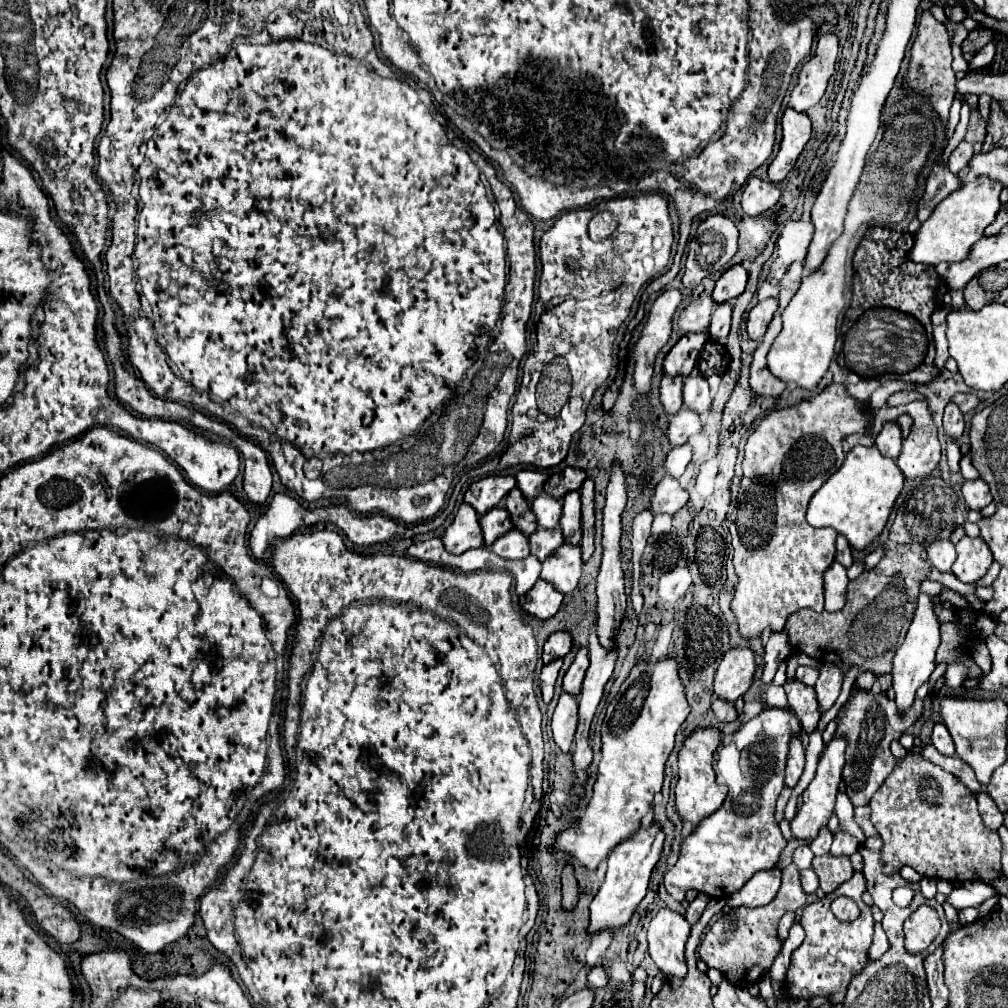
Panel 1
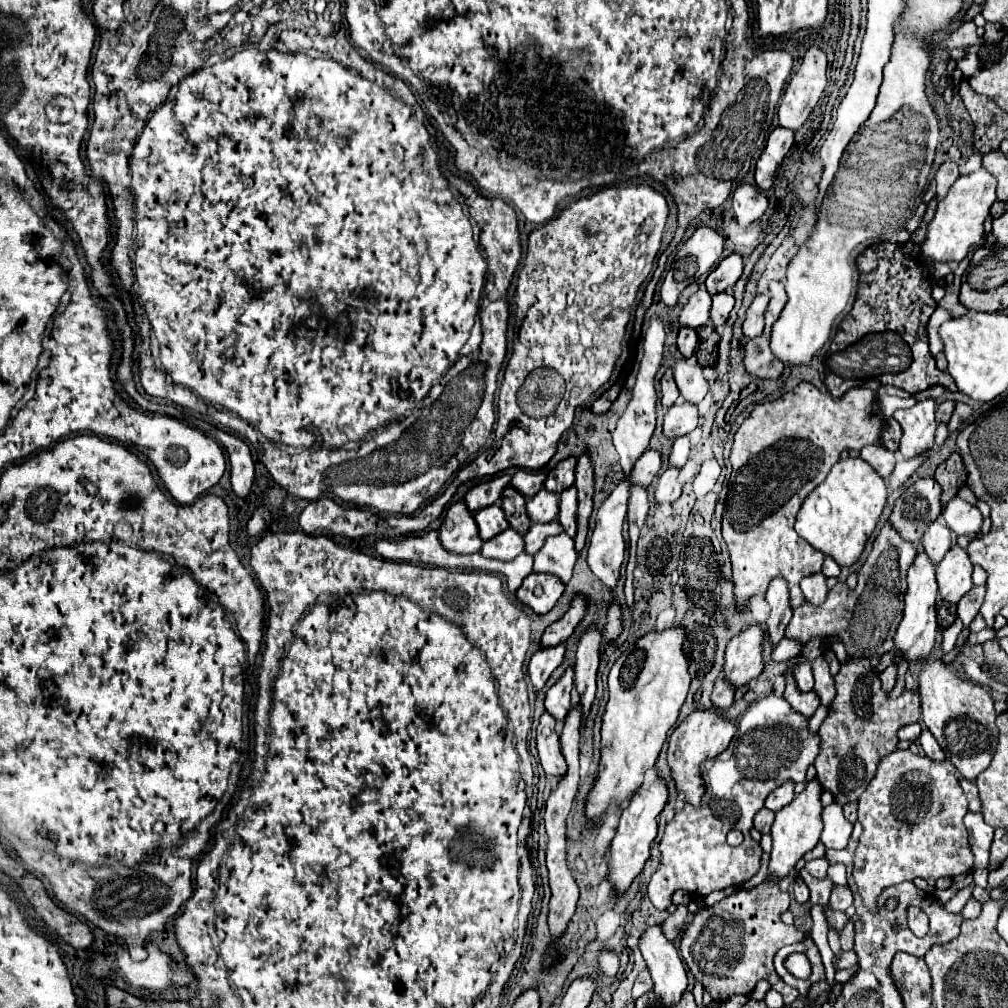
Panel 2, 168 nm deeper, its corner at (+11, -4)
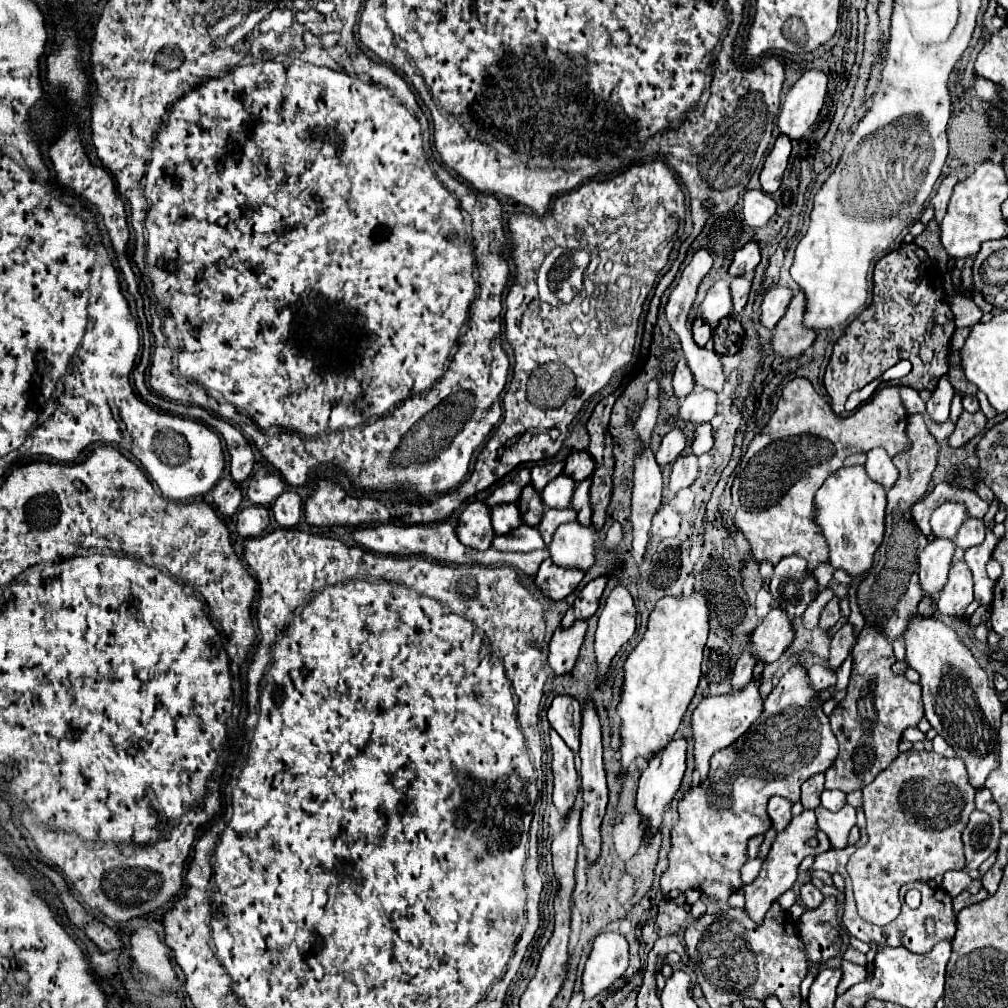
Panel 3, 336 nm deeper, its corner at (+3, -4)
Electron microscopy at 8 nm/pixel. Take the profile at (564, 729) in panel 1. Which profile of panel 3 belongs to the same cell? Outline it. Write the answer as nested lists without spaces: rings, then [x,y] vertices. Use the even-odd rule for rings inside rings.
[[[551,728],[551,752],[553,752],[553,804],[561,812],[561,816],[567,816],[567,812],[575,804],[575,796],[579,792],[577,786],[577,770],[573,762],[573,750],[561,740],[561,736]]]

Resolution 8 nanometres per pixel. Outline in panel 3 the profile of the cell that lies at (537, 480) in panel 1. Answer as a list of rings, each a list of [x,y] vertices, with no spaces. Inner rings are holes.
[[[549,462],[549,464],[537,464],[531,468],[531,484],[541,492],[553,478],[557,478],[563,470],[563,462]]]

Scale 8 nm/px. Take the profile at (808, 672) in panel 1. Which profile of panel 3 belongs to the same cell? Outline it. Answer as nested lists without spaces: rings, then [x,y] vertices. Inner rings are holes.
[[[823,664],[807,666],[807,678],[809,678],[809,686],[815,688],[815,690],[823,690],[823,688],[835,686],[835,672],[825,668]]]

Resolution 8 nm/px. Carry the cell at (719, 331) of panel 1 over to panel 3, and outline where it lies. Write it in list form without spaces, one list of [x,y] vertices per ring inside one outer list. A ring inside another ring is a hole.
[[[733,278],[733,282],[731,282],[731,296],[733,296],[733,312],[731,312],[731,316],[741,314],[745,302],[747,302],[747,296],[749,296],[749,288],[751,288],[751,280]]]

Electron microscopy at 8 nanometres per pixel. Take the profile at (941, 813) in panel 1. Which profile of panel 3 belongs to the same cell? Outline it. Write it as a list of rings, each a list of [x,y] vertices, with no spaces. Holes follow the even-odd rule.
[[[909,750],[899,754],[869,786],[863,788],[863,810],[867,816],[869,842],[859,848],[847,862],[847,874],[853,880],[853,892],[859,916],[871,924],[889,924],[897,918],[899,888],[907,882],[929,882],[947,870],[965,868],[965,850],[961,832],[975,810],[975,788],[967,780],[961,758],[943,758],[935,752]]]

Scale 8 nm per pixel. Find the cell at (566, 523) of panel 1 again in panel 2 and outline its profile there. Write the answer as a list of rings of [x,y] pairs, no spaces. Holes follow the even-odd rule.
[[[575,486],[561,492],[561,512],[557,516],[563,530],[573,538],[577,532],[577,490]]]

